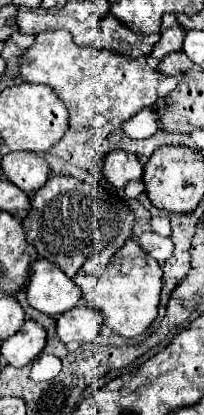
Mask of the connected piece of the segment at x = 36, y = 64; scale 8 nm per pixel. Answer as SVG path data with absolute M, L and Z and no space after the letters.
M67 30L37 34L35 44L23 54L23 66L19 66L19 70L25 82L51 86L53 92L61 96L69 108L69 126L77 129L98 130L107 122L121 124L139 110L153 106L175 88L175 80L151 68L147 58L131 60L115 56L115 52L81 48L71 40Z

